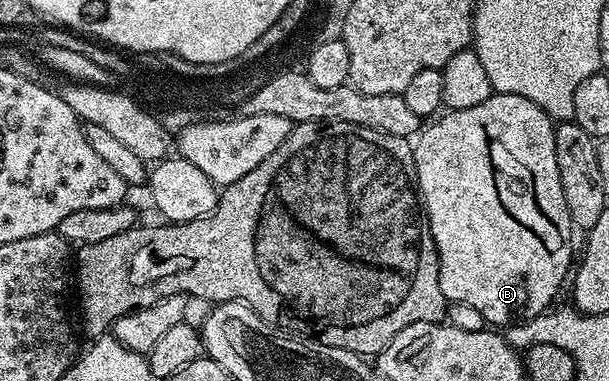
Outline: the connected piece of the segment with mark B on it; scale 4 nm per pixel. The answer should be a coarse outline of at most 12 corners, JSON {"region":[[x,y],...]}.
{"region":[[518,94],[414,144],[442,294],[553,307],[572,256],[552,117]]}

